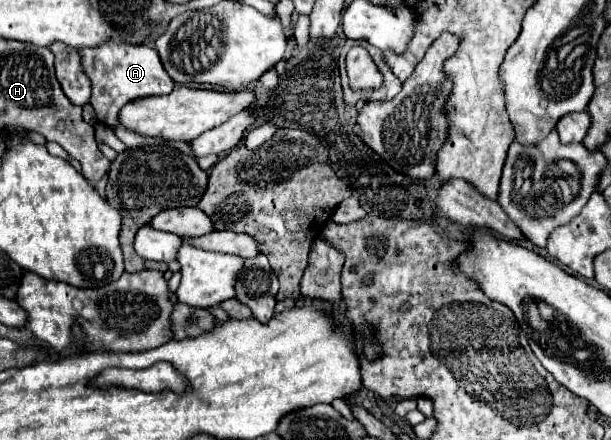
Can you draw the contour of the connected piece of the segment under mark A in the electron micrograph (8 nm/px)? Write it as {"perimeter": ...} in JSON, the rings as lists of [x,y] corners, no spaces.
{"perimeter":[[[106,41],[96,49],[78,49],[82,57],[84,73],[92,81],[90,105],[102,125],[114,127],[118,121],[118,109],[126,103],[146,95],[166,95],[174,89],[174,81],[162,67],[158,51],[150,45],[122,45],[122,41]]]}

